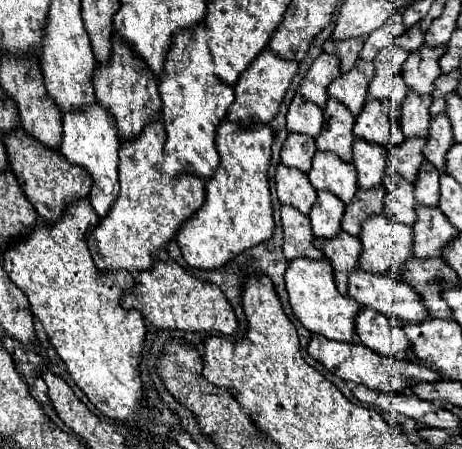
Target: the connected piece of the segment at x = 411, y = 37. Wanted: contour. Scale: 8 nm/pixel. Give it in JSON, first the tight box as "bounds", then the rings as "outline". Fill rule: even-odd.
{"bounds":[395,17,431,53],"outline":[[[425,17],[423,21],[419,21],[419,23],[415,23],[411,29],[407,29],[407,31],[403,33],[403,37],[397,37],[395,43],[397,43],[399,47],[407,49],[409,53],[419,51],[421,45],[423,45],[423,39],[425,39],[425,33],[427,33],[429,25],[431,25],[431,17]]]}

